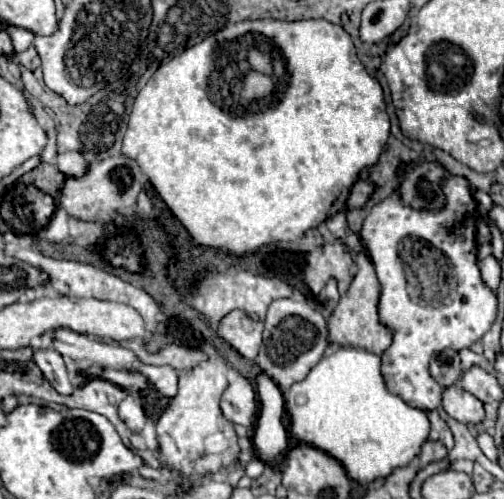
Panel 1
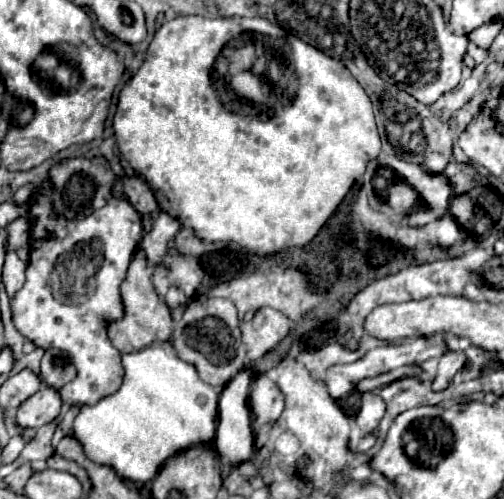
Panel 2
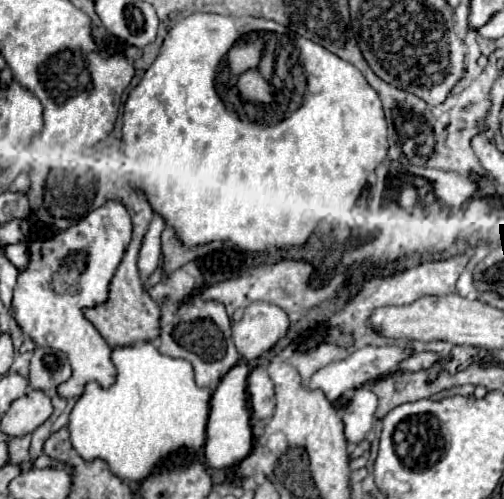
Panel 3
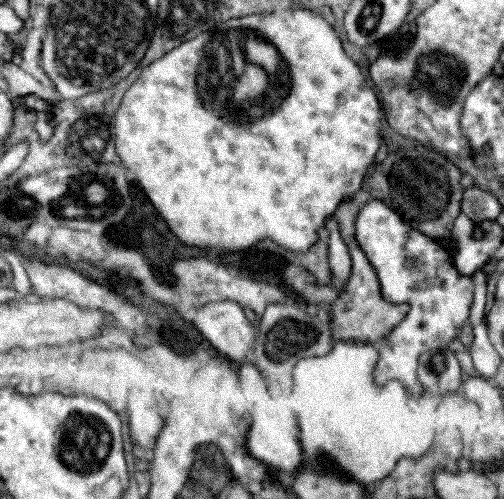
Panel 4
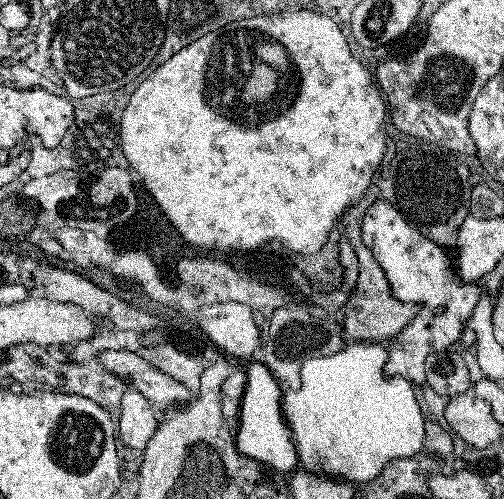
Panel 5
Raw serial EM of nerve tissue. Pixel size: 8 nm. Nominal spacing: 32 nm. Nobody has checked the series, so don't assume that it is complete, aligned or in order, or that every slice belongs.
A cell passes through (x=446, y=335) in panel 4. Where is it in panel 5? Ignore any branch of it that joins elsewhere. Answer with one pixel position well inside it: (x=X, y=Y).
(x=418, y=271)

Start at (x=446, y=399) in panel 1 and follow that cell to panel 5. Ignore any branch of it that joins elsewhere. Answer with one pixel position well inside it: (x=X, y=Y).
(x=472, y=418)

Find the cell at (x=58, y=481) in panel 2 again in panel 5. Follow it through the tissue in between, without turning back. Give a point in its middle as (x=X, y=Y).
(x=467, y=487)

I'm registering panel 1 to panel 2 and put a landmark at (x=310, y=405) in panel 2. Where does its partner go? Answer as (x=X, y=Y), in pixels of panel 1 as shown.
(x=193, y=405)

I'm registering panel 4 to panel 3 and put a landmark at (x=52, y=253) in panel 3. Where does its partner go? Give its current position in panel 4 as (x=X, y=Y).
(x=435, y=253)

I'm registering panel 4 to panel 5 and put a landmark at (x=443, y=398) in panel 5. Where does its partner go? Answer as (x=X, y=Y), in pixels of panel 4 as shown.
(x=435, y=402)

